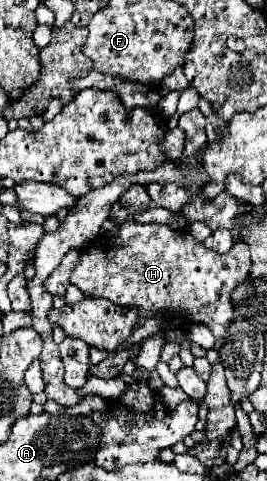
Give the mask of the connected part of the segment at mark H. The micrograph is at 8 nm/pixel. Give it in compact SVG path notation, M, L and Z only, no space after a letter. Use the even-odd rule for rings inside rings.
M129 216L115 236L97 236L83 248L79 262L75 264L69 282L77 286L85 296L107 298L117 306L137 306L139 322L137 328L151 316L161 316L165 320L165 328L173 330L179 326L205 324L217 338L223 338L229 324L235 320L231 308L231 292L239 280L245 280L251 268L249 248L245 242L237 242L231 252L219 254L215 250L205 248L195 242L195 238L187 230L173 230L165 224L139 224L133 216Z

